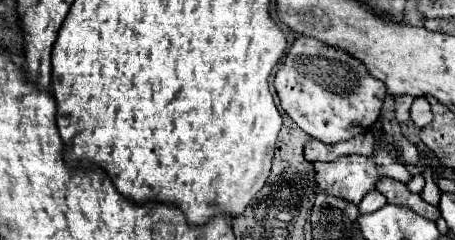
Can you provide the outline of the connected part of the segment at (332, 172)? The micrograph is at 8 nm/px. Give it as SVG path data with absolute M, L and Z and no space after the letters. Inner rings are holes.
M375 131L373 133L373 139L375 139L375 151L371 157L363 157L363 155L345 155L345 157L339 157L335 161L329 161L329 163L321 163L321 161L315 161L313 167L315 167L315 181L317 181L317 187L329 195L335 195L339 199L345 199L349 203L355 203L359 205L361 199L375 191L375 185L381 177L391 177L391 179L397 179L401 183L407 183L413 175L409 171L409 167L399 159L397 155L397 149L387 145L383 141L383 131Z

